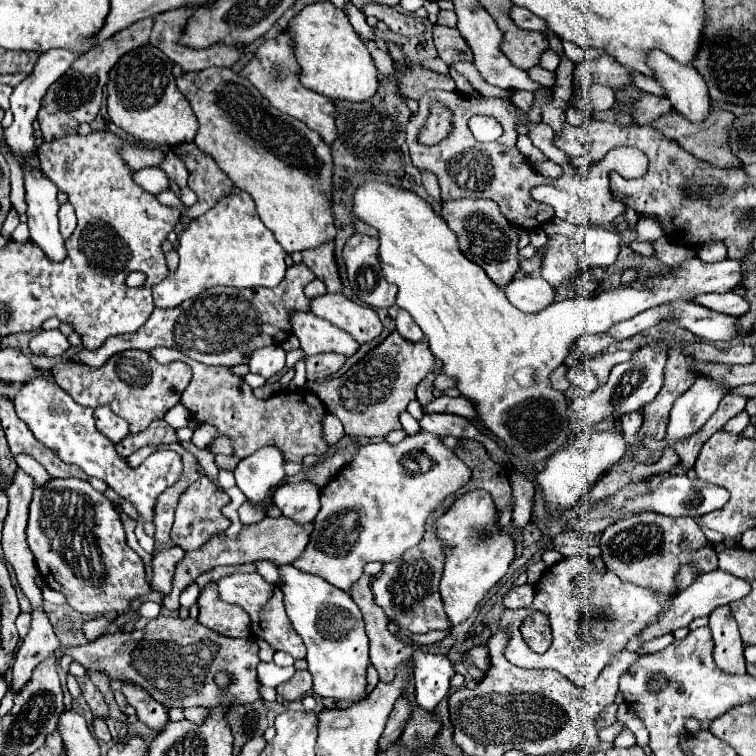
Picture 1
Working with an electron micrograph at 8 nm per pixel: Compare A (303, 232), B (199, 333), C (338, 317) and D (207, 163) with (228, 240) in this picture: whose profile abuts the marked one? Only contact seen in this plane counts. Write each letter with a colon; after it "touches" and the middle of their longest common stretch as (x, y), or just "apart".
A: touches (260, 218)
B: touches (227, 286)
C: apart
D: touches (211, 207)

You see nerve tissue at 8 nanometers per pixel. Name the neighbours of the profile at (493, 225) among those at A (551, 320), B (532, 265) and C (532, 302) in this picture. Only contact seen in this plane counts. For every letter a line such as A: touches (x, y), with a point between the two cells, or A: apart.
A: touches (466, 256)
B: touches (519, 267)
C: touches (508, 282)

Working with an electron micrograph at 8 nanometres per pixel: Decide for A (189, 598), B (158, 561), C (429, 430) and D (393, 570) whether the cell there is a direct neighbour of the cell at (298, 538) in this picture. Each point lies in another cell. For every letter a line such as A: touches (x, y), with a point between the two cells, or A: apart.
A: touches (182, 590)
B: touches (174, 572)
C: touches (305, 545)
D: apart

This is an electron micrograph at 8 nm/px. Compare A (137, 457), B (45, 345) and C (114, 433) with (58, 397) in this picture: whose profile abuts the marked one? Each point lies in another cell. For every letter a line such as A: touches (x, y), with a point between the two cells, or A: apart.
A: touches (142, 462)
B: apart
C: touches (100, 430)

